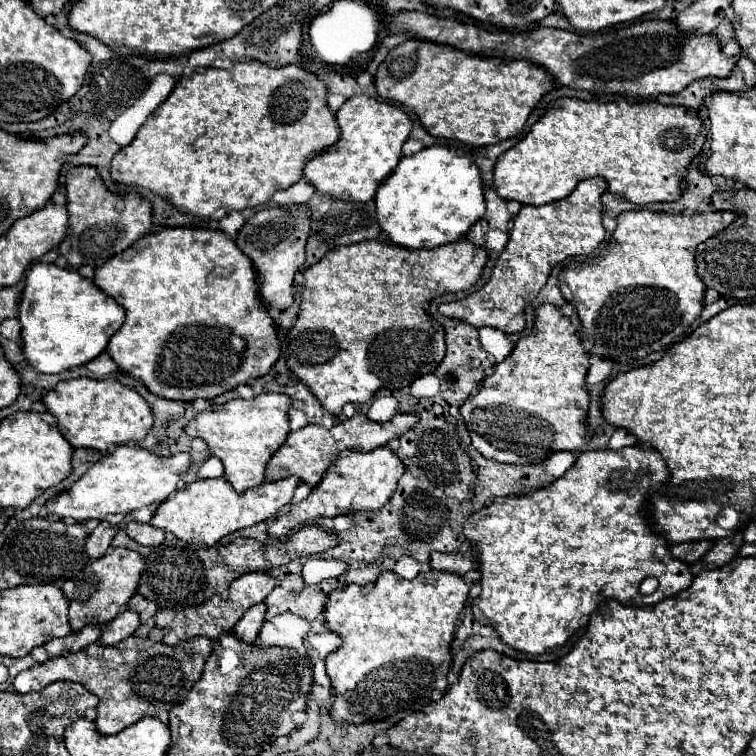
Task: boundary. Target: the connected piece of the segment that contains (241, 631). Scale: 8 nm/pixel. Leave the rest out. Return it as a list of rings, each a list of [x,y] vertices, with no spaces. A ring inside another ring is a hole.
[[[260,602],[260,604],[256,604],[256,606],[252,606],[242,618],[240,618],[240,622],[234,626],[234,634],[236,636],[240,636],[244,642],[254,642],[256,638],[258,638],[258,632],[260,632],[260,628],[262,628],[262,624],[264,624],[264,618],[266,616],[266,604],[264,602]]]

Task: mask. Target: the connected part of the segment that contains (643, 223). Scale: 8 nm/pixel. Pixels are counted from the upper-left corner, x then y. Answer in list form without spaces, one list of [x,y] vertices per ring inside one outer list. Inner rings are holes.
[[[632,210],[622,212],[616,220],[618,226],[604,254],[598,256],[594,262],[568,264],[558,276],[558,286],[564,298],[576,308],[586,338],[592,340],[590,352],[604,356],[612,362],[626,364],[644,358],[650,352],[664,350],[688,334],[688,328],[694,324],[694,320],[704,308],[706,292],[706,284],[696,272],[694,252],[698,244],[728,228],[736,220],[736,214],[730,210],[718,210],[708,214],[668,214],[652,210]]]

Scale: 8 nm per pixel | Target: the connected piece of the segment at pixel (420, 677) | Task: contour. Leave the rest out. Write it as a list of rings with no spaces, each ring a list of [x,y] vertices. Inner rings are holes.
[[[440,570],[422,572],[414,580],[404,580],[394,572],[382,572],[374,582],[372,590],[350,584],[346,588],[330,592],[324,606],[326,622],[342,638],[342,646],[326,658],[326,668],[334,690],[330,716],[336,722],[364,724],[386,720],[392,714],[404,716],[404,710],[418,710],[426,702],[438,700],[448,688],[446,674],[452,664],[450,646],[468,592],[470,584],[464,582],[462,576]]]

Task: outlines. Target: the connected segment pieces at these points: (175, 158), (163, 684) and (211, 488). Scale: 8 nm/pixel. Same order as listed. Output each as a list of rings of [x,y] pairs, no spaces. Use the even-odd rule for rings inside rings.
[[[234,62],[234,66],[228,68],[228,70],[208,68],[202,74],[196,72],[192,76],[181,76],[180,80],[176,82],[172,94],[142,124],[136,138],[128,146],[120,148],[118,154],[114,156],[112,180],[120,182],[124,186],[142,186],[146,190],[152,190],[158,196],[162,196],[164,200],[168,200],[170,204],[174,204],[178,210],[196,214],[200,218],[210,218],[210,220],[220,220],[222,216],[226,216],[232,210],[240,212],[244,208],[260,206],[260,204],[268,202],[274,196],[276,190],[286,190],[292,184],[296,184],[304,176],[302,170],[304,170],[306,162],[312,160],[314,156],[318,156],[320,152],[324,152],[326,148],[334,146],[334,142],[338,142],[340,126],[336,122],[336,114],[326,104],[326,94],[328,94],[326,82],[320,80],[316,74],[302,70],[296,64],[288,64],[288,66],[282,66],[282,68],[270,68],[268,64],[262,64],[262,62]]]
[[[130,636],[116,646],[100,646],[98,642],[86,646],[84,650],[50,658],[44,664],[36,664],[14,678],[16,692],[38,692],[56,680],[74,680],[100,698],[96,728],[100,734],[118,734],[130,724],[144,716],[158,716],[168,722],[168,712],[186,698],[192,686],[200,680],[202,668],[212,654],[214,640],[196,636],[182,644],[166,646],[162,640]]]
[[[290,476],[286,480],[278,482],[264,482],[258,488],[250,488],[244,492],[232,490],[230,482],[226,478],[206,478],[196,480],[190,486],[184,486],[182,490],[174,492],[166,502],[162,502],[150,520],[152,526],[174,532],[176,538],[192,544],[204,544],[214,546],[220,542],[220,538],[240,530],[254,526],[258,522],[264,522],[272,516],[276,516],[284,506],[290,504],[296,486],[300,480],[296,476]]]

